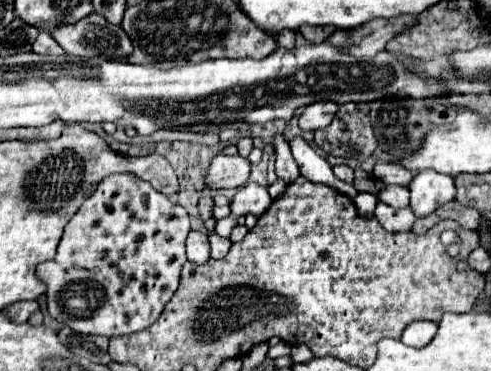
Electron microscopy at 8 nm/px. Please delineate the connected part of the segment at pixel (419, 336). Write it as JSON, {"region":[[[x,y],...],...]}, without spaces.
{"region":[[[415,321],[405,329],[405,333],[401,337],[401,343],[409,345],[409,347],[415,347],[415,349],[421,349],[435,337],[435,333],[437,333],[437,323]]]}

